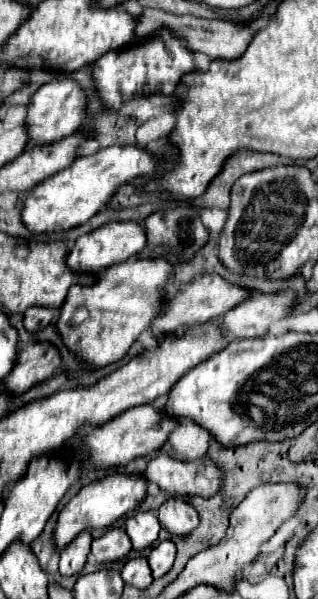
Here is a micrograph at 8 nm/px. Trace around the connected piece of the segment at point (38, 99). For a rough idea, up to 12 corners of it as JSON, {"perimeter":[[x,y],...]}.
{"perimeter":[[72,78],[36,90],[28,110],[32,140],[56,142],[88,112]]}

